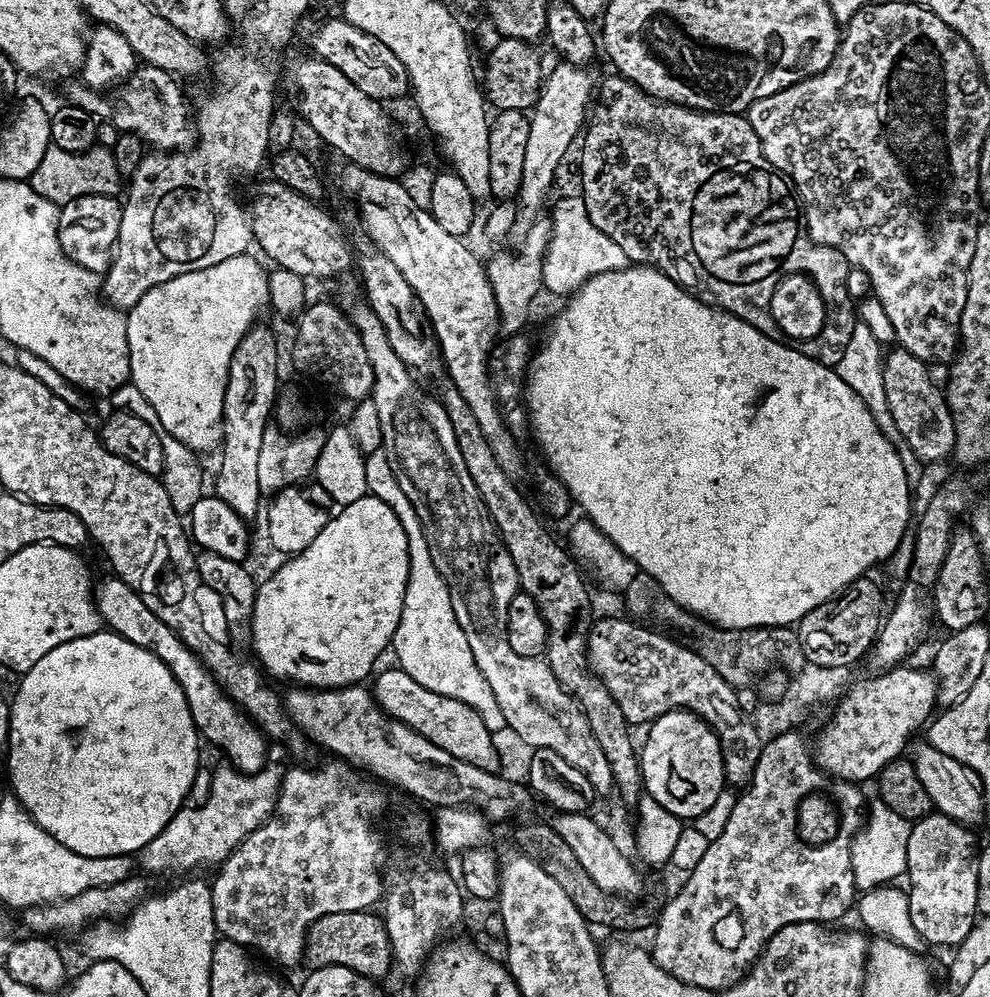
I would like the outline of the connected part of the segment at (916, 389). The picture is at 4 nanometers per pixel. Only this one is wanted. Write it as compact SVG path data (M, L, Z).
M899 346L893 347L884 357L886 402L894 418L896 436L904 439L903 443L925 465L932 464L935 460L949 459L956 441L952 411L948 409L945 393L941 385L939 388L932 381L928 372L931 372L929 365Z

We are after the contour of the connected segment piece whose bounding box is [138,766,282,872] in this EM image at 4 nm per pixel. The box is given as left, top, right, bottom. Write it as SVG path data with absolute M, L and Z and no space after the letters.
M231 766L216 768L210 782L209 796L195 806L185 806L174 814L174 818L145 848L138 853L138 864L148 872L188 872L191 868L200 868L203 864L219 865L234 849L241 844L259 824L271 816L276 799L280 793L281 769L265 766L251 774L237 772Z

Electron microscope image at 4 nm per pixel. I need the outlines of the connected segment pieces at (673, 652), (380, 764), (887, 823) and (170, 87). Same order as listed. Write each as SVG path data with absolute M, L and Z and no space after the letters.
M628 618L623 619L600 620L597 624L595 621L588 634L587 654L592 673L604 683L606 690L610 690L614 702L618 704L618 710L622 710L624 719L629 725L643 724L644 726L672 709L693 712L712 728L720 740L725 781L729 785L747 785L754 774L754 766L758 766L758 754L762 743L749 713L744 713L740 709L740 700L736 697L739 696L737 689L730 687L726 678L722 678L722 674L718 674L718 670L714 670L714 666L710 666L710 662L706 662L706 658L702 658L699 652L687 643L679 644L678 641L663 636L663 634L668 635L663 631L653 630L643 623L633 622Z
M351 684L349 688L306 688L303 686L289 688L292 689L288 693L285 691L282 699L293 725L307 739L309 736L314 743L321 744L326 751L332 752L328 754L371 774L385 785L397 784L398 787L409 792L414 799L425 800L428 804L436 804L435 806L463 804L471 806L483 812L485 820L489 822L508 820L511 816L520 816L532 808L534 793L531 788L523 783L520 785L512 780L503 780L496 772L488 772L468 762L462 762L459 758L454 758L454 755L448 754L446 750L430 742L429 738L424 738L410 726L404 725L402 721L395 720L390 714L384 712L367 687Z
M872 798L866 804L866 819L852 839L852 869L857 889L867 890L899 881L908 871L906 842L910 842L912 824L902 814L894 814L886 802Z
M141 63L128 79L119 85L120 108L115 108L107 100L103 91L90 88L83 82L72 84L68 88L67 103L82 106L91 116L103 118L109 116L112 124L121 133L133 132L144 141L145 145L156 150L184 150L194 140L194 120L190 115L190 104L184 101L184 92L180 89L181 81L158 66Z

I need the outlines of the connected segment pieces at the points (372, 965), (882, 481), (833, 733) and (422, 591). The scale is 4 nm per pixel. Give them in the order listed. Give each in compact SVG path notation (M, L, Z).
M375 911L343 912L342 914L326 914L326 918L318 918L310 926L304 943L303 963L309 969L322 966L346 966L374 981L383 981L394 964L390 938L386 934L386 926Z
M629 266L624 269L610 270L608 273L600 273L589 278L576 292L569 295L566 303L568 305L557 314L556 321L552 324L552 333L545 338L541 348L539 345L533 351L528 365L526 400L528 396L528 424L532 427L532 436L536 439L536 444L540 447L545 462L548 463L545 464L547 471L554 473L564 483L566 490L573 498L575 507L581 508L584 511L581 513L587 519L592 520L594 526L598 526L598 530L602 530L602 534L606 534L606 538L610 538L610 542L614 542L614 546L618 546L618 550L622 550L622 554L626 554L626 558L630 558L639 571L650 574L650 578L654 578L654 582L658 582L658 586L662 586L662 590L666 590L666 594L670 594L670 598L674 602L678 602L678 606L682 606L692 615L703 618L707 623L717 628L796 626L799 625L803 616L810 614L810 610L822 606L828 600L833 600L839 592L849 588L856 580L867 577L871 573L868 571L875 564L880 564L883 560L884 563L891 561L896 547L910 528L910 520L908 524L908 518L912 514L912 496L908 493L910 481L902 466L900 448L897 445L892 445L893 441L882 434L882 430L874 422L870 410L866 410L866 402L862 402L862 398L858 398L858 394L854 394L854 390L850 390L850 386L846 386L846 382L842 382L842 378L838 378L835 368L827 368L822 362L814 362L814 358L806 358L806 354L799 347L793 346L783 339L776 340L775 335L762 334L762 330L754 330L754 326L750 326L750 322L742 322L742 318L729 312L723 312L721 308L713 308L712 305L704 303L696 296L691 296L683 286L670 279L666 274L662 274L657 268Z
M908 667L889 668L844 688L832 717L816 736L816 744L814 740L814 759L820 771L853 782L879 777L880 771L903 753L908 739L929 723L932 708L937 707L936 677L931 671Z
M417 519L410 521L407 530L410 574L406 582L406 598L402 602L402 618L390 645L391 651L396 651L395 663L426 689L473 707L492 734L505 731L502 706L498 706L490 682L486 682L482 670L478 670L478 662L474 662L474 654L470 654L470 642L466 642L466 634L462 626L458 626L454 614L454 593L448 589L449 581L441 574L440 568L434 566L422 522Z

